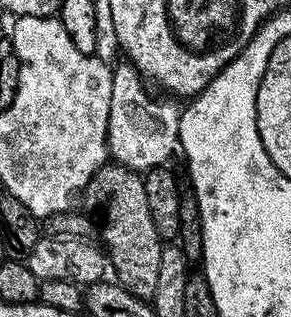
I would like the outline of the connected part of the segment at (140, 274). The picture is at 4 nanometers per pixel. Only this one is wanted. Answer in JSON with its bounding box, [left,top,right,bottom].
[86,163,165,298]

